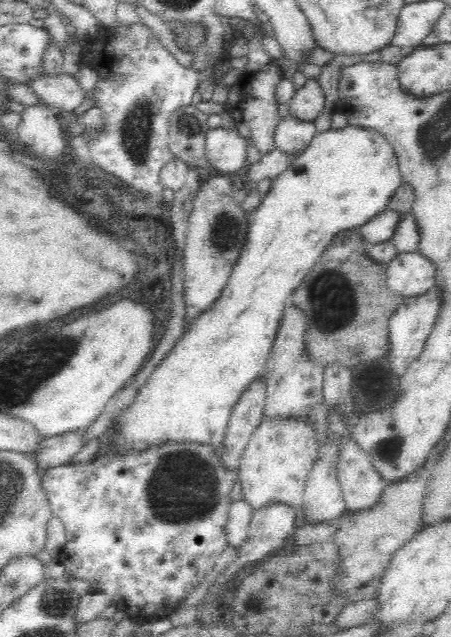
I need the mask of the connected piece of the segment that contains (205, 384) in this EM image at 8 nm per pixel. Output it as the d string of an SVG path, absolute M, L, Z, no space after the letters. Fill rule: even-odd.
M348 126L317 133L294 163L271 181L270 189L254 208L244 211L246 233L230 275L218 297L184 323L180 341L154 367L146 382L137 390L134 400L110 418L110 425L100 435L98 452L125 456L172 443L209 444L220 453L231 411L249 385L268 367L274 343L281 330L282 318L289 310L289 297L314 267L325 247L338 231L359 227L386 209L392 193L403 182L392 145L379 132Z

